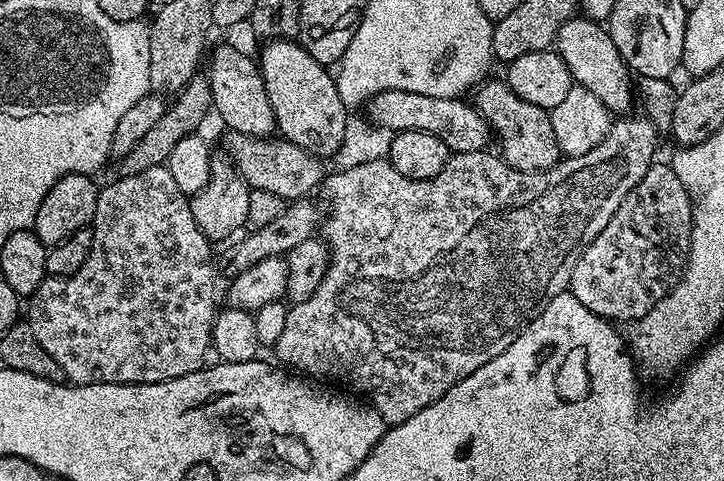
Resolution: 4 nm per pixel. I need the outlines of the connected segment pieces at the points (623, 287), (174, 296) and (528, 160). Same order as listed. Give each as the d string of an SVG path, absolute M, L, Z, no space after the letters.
M653 162L646 174L642 174L634 190L626 194L622 206L614 210L614 218L602 226L602 234L598 234L598 238L594 238L594 242L582 250L582 258L578 258L574 274L570 274L568 291L574 294L574 298L578 298L578 302L582 302L582 306L586 306L586 310L598 314L606 321L640 320L650 314L650 310L654 310L654 306L658 306L658 302L662 302L670 290L674 290L684 273L691 245L692 195L686 186L682 186L682 178L674 174L671 163Z
M162 164L158 166L150 166L150 170L142 170L142 174L130 174L129 176L120 176L116 178L113 184L103 185L100 188L100 197L98 198L98 210L96 217L92 219L92 245L90 246L90 258L86 258L86 262L82 266L82 270L78 270L72 276L65 276L63 278L45 278L42 286L38 286L38 290L30 298L29 306L26 308L26 322L34 330L34 334L38 338L38 342L42 342L42 347L45 348L46 354L50 354L50 358L54 358L54 362L58 362L58 366L62 366L64 371L65 381L72 384L157 384L158 382L166 382L170 378L182 378L191 372L197 372L199 368L205 367L204 360L210 356L210 349L212 348L212 323L216 320L216 313L218 305L216 305L216 268L212 265L212 248L207 236L202 234L202 230L198 230L198 222L194 222L194 214L192 213L192 206L189 197L185 196L182 190L178 190L178 185L174 183L174 177L170 175L170 170Z
M489 79L475 89L474 106L486 118L491 135L500 143L499 155L504 163L519 172L545 172L559 164L562 153L558 146L558 138L554 138L554 126L549 109L534 106L534 102L526 102L518 98L510 90L503 79Z

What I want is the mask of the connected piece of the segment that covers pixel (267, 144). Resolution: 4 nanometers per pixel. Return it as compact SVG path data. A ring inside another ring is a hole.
M231 130L225 131L224 148L229 160L236 169L240 171L240 176L247 182L248 187L258 190L270 190L270 194L278 194L278 198L282 198L285 202L294 200L303 200L309 194L321 187L322 181L326 175L326 168L323 168L321 157L311 156L306 150L302 150L302 146L294 146L294 142L283 138L261 138L259 136L247 136L246 134L238 134Z

